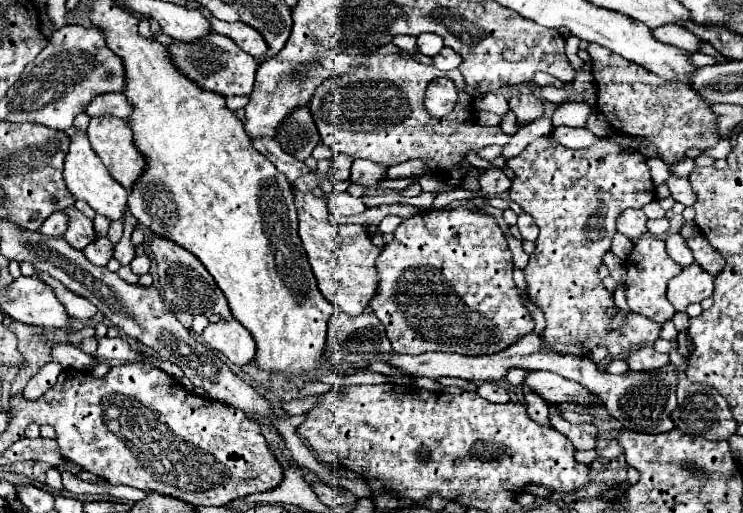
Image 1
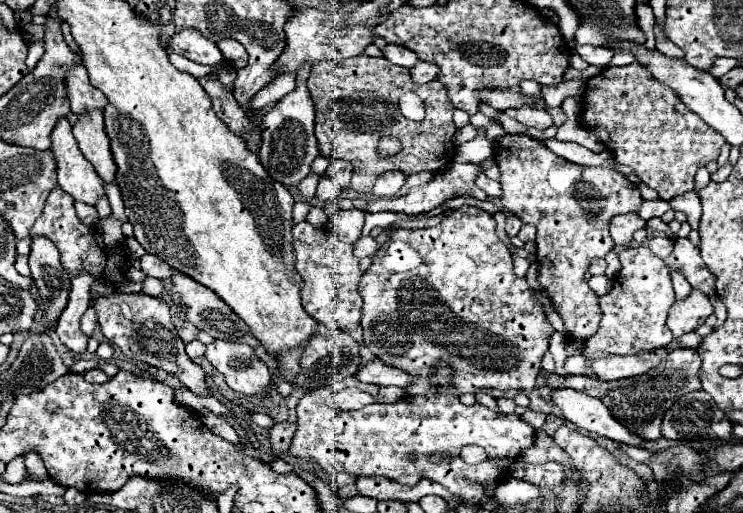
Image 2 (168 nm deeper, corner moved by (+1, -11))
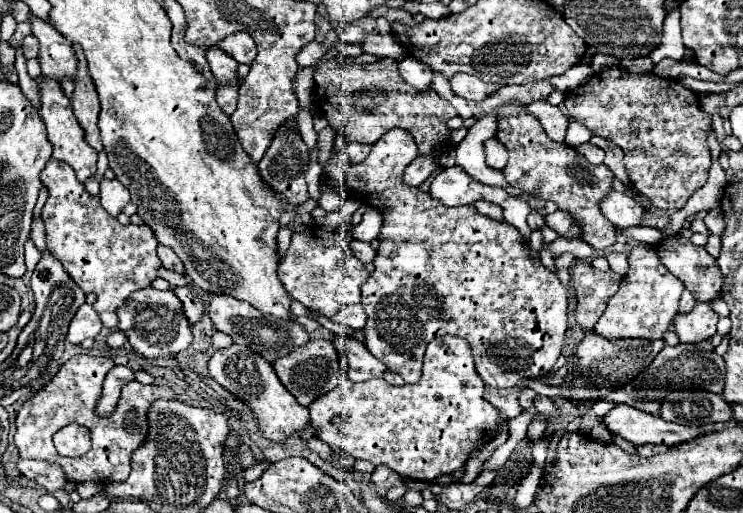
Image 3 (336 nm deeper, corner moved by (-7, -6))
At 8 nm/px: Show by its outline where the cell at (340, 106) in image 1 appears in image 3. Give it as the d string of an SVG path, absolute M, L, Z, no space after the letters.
M329 58L319 62L315 70L315 98L329 126L335 130L335 134L343 134L347 142L375 144L387 130L405 128L413 134L421 156L427 154L439 156L447 152L447 148L451 148L449 144L451 128L447 128L447 120L453 116L453 106L445 98L441 98L435 90L427 90L425 94L417 94L417 90L411 90L411 86L407 86L407 82L399 78L397 62L391 58L383 58L373 64L345 64L339 58Z

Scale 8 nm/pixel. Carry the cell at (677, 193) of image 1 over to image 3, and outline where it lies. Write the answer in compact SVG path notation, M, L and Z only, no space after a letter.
M711 208L705 216L705 226L709 228L711 234L721 234L723 228L725 228L725 222L723 222L723 214L721 214L721 208Z

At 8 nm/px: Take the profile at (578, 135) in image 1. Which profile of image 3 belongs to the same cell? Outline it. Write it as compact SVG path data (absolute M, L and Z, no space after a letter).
M587 142L587 144L577 146L575 150L577 150L579 154L583 154L591 164L601 164L601 162L603 162L603 158L605 158L603 150L601 150L601 148L597 148L597 146L591 146L589 142Z

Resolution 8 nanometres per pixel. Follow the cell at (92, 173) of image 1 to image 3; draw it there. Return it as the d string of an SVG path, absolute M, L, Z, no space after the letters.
M47 78L41 88L41 116L47 126L49 142L53 144L53 158L67 162L77 172L79 182L87 182L97 170L97 152L91 150L91 146L87 146L87 142L83 138L83 128L79 126L77 118L73 116L73 108L71 108L69 98L61 92L59 82L55 82L51 78Z

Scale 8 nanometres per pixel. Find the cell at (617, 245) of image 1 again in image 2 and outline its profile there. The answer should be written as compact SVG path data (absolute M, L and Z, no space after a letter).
M611 251L611 253L605 257L605 261L607 261L607 271L605 271L605 275L613 279L613 277L619 273L619 255L617 255L617 251Z

